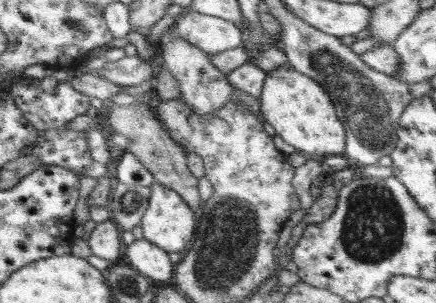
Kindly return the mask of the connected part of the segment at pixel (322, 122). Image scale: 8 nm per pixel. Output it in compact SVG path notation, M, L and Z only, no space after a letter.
M288 62L266 74L259 101L264 121L270 123L276 135L282 137L285 143L293 145L297 152L307 157L317 154L343 155L345 127L337 117L331 99L319 83L304 73L295 71Z

